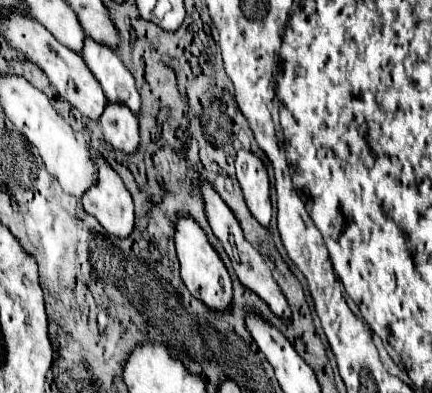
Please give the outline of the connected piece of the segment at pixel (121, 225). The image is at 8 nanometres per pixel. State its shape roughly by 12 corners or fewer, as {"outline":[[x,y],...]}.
{"outline":[[96,154],[98,184],[82,204],[108,236],[128,238],[134,204]]}

